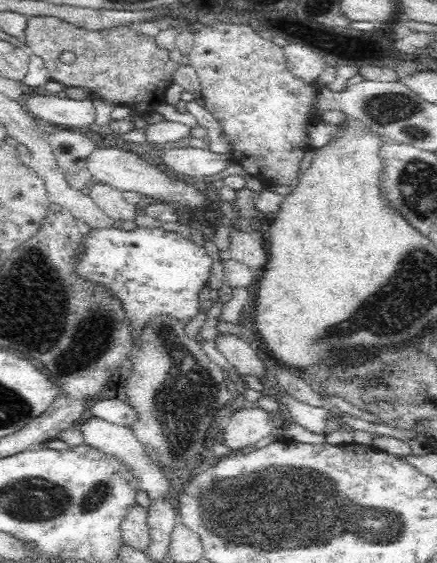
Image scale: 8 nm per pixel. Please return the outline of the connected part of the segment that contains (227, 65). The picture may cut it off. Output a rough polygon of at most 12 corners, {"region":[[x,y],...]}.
{"region":[[243,24],[195,33],[190,65],[230,158],[294,185],[318,86]]}

